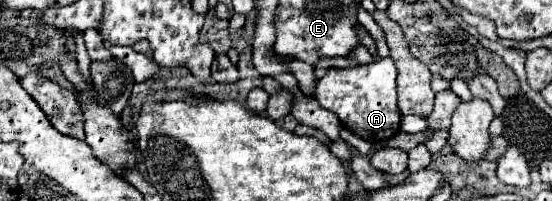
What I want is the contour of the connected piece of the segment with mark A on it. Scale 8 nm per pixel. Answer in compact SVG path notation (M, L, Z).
M374 58L370 64L360 64L352 68L328 68L326 76L318 80L314 98L324 110L334 112L340 122L354 134L362 136L368 142L382 142L400 132L400 110L396 104L396 66L390 58Z

